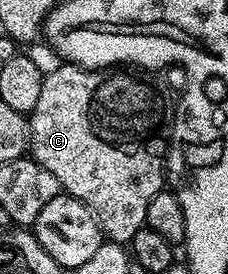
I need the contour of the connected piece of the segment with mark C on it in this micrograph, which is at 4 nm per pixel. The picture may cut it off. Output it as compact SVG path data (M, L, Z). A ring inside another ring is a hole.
M64 63L52 71L52 75L42 78L40 100L28 115L29 156L48 167L48 171L56 175L61 192L71 193L85 203L96 215L103 234L119 243L128 243L136 231L143 229L148 203L152 203L157 193L163 192L168 181L166 162L176 101L166 94L164 86L146 77L149 76L122 67L84 69Z

